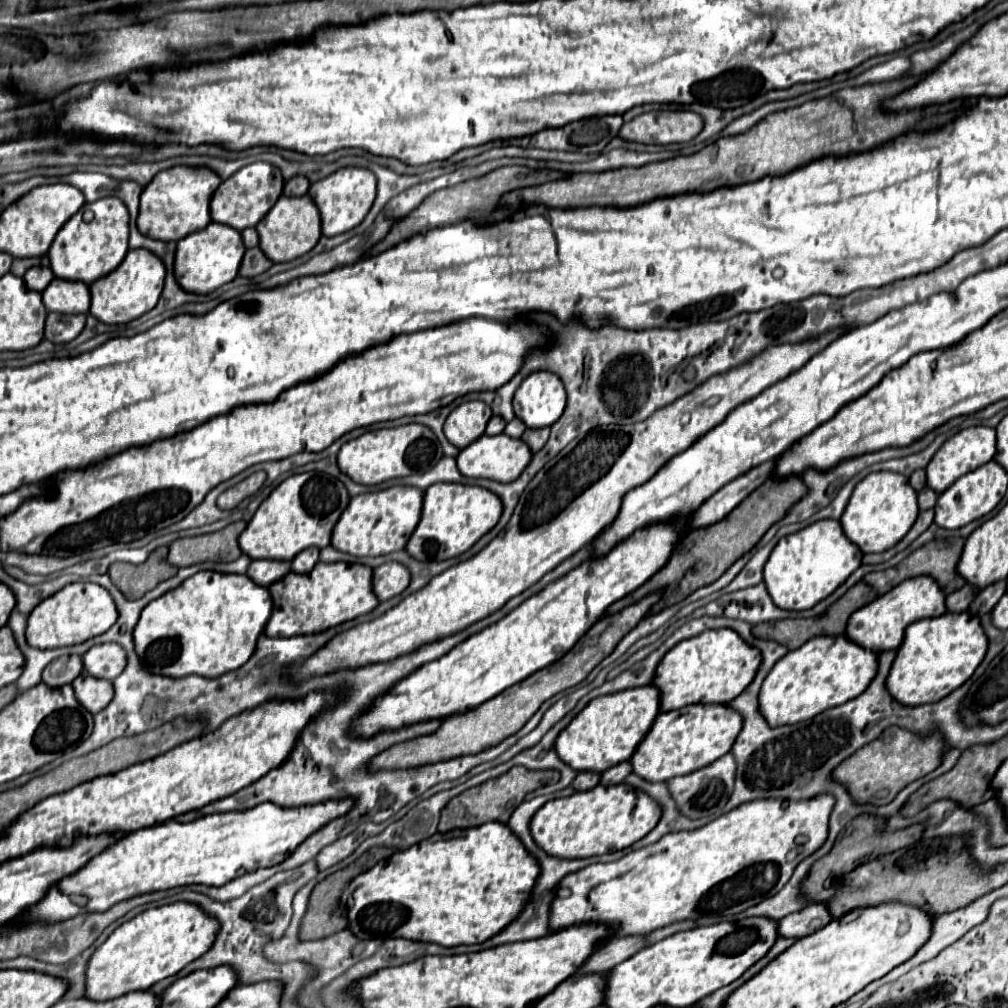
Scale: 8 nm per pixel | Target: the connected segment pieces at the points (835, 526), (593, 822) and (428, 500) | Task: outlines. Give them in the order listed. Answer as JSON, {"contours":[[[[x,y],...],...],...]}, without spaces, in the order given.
{"contours":[[[[819,520],[779,540],[765,564],[763,582],[779,608],[809,610],[831,596],[861,566],[861,558],[863,552],[843,536],[843,528],[837,520]]],[[[617,784],[617,786],[595,786],[587,792],[575,792],[567,798],[557,798],[547,802],[531,820],[531,832],[539,848],[543,848],[547,854],[557,858],[591,858],[601,856],[607,852],[623,850],[643,836],[647,836],[655,824],[661,820],[661,806],[655,800],[649,800],[647,792],[641,792],[639,788],[629,788],[629,784]]],[[[433,484],[425,490],[421,520],[411,534],[405,550],[421,560],[449,560],[467,552],[483,534],[487,534],[501,518],[503,502],[497,494],[465,484]]]]}

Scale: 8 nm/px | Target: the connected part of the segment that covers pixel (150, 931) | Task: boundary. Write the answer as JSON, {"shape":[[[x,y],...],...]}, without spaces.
{"shape":[[[175,902],[149,908],[131,922],[121,924],[111,938],[95,950],[87,966],[87,998],[113,1000],[133,990],[149,990],[159,980],[175,976],[185,964],[209,952],[213,936],[217,936],[217,920],[205,916],[197,904]]]}

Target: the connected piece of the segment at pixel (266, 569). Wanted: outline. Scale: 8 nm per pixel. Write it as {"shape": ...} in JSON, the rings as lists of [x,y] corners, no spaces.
{"shape":[[[253,560],[247,576],[253,578],[259,586],[271,586],[277,580],[283,580],[291,572],[291,562],[279,562],[279,560]]]}

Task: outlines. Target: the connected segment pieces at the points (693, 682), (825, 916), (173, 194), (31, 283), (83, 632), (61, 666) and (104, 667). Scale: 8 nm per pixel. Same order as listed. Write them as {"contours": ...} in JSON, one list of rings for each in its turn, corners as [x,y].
{"contours":[[[[705,630],[695,638],[683,640],[665,654],[653,678],[653,684],[661,690],[661,712],[685,708],[689,704],[729,704],[733,696],[745,692],[753,682],[759,666],[761,652],[745,644],[735,630]]],[[[811,904],[801,912],[793,912],[779,920],[779,936],[787,938],[801,938],[817,932],[817,928],[823,928],[829,924],[833,916],[829,916],[829,910],[823,904]]],[[[175,166],[159,172],[143,188],[143,194],[141,194],[141,208],[137,218],[139,232],[149,238],[177,242],[189,236],[191,232],[205,228],[211,222],[209,202],[219,184],[221,184],[221,178],[217,176],[215,170],[207,166]]],[[[33,266],[31,270],[27,270],[27,274],[23,278],[25,278],[27,288],[43,292],[55,276],[53,276],[53,270],[49,266]]],[[[77,582],[61,588],[43,604],[39,604],[27,620],[27,642],[33,648],[61,648],[61,646],[75,646],[99,634],[105,634],[119,618],[119,610],[111,598],[111,594],[101,588],[99,584],[91,582]]],[[[73,654],[73,656],[61,656],[57,660],[53,660],[45,672],[43,672],[43,682],[53,686],[53,688],[59,688],[59,686],[65,686],[65,684],[71,684],[79,674],[83,674],[83,668],[81,668],[81,656],[79,654]]],[[[117,644],[93,646],[83,656],[85,672],[95,678],[105,678],[105,680],[115,680],[125,670],[125,664],[127,664],[125,650]]]]}

